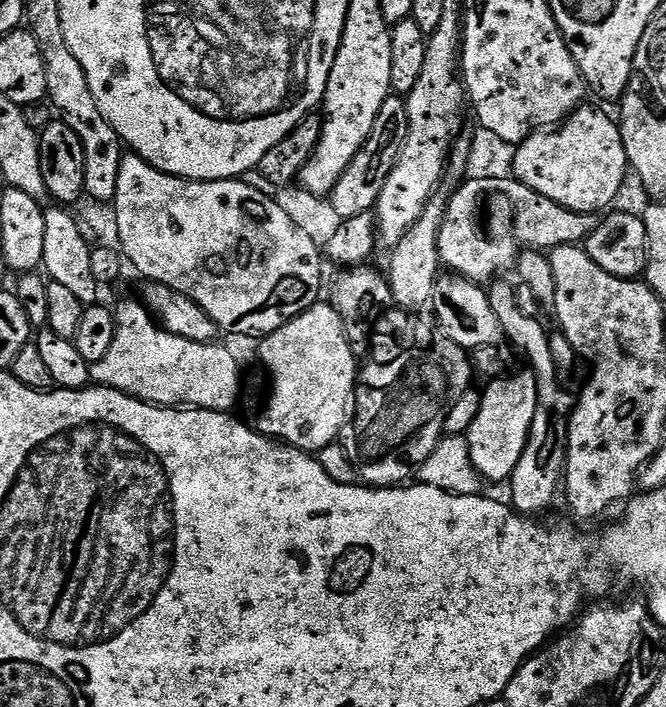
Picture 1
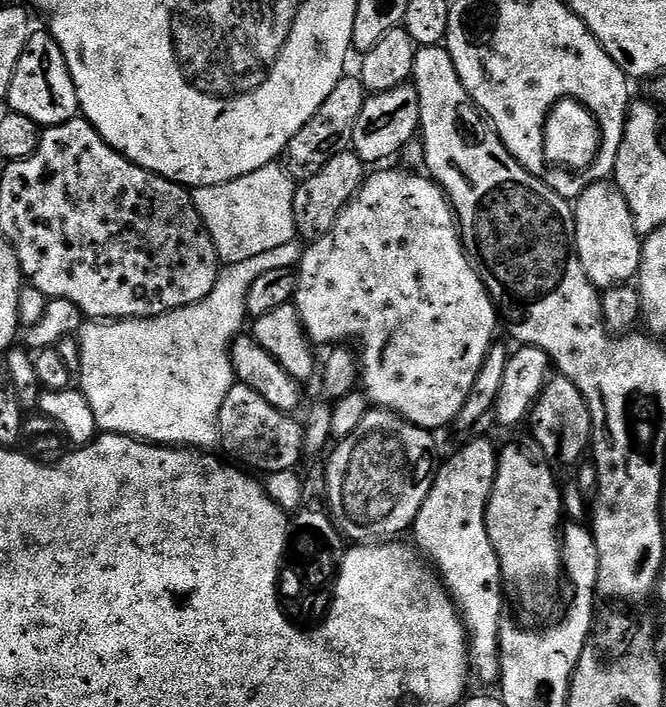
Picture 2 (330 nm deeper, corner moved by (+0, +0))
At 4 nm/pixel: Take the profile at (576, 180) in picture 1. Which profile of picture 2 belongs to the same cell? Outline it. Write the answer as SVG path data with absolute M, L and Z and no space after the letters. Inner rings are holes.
M592 182L575 201L576 253L584 263L588 279L597 289L624 286L637 279L640 270L642 236L636 231L635 218L627 198L615 183Z

